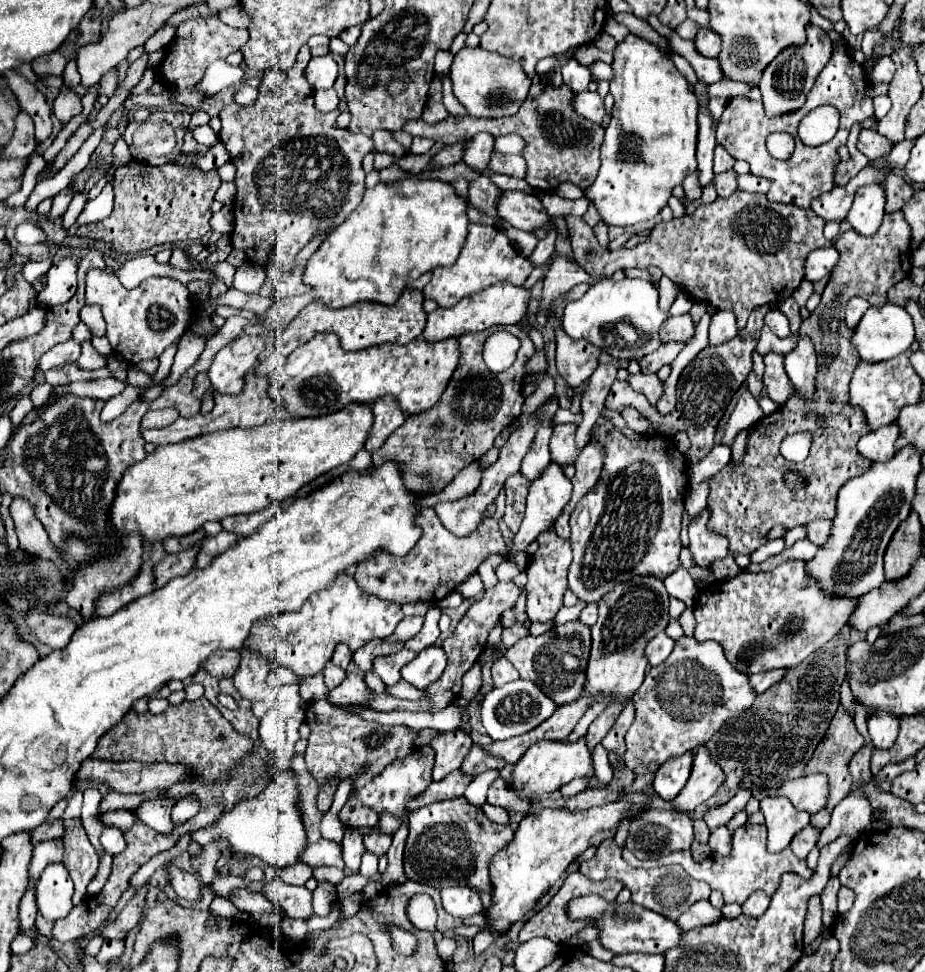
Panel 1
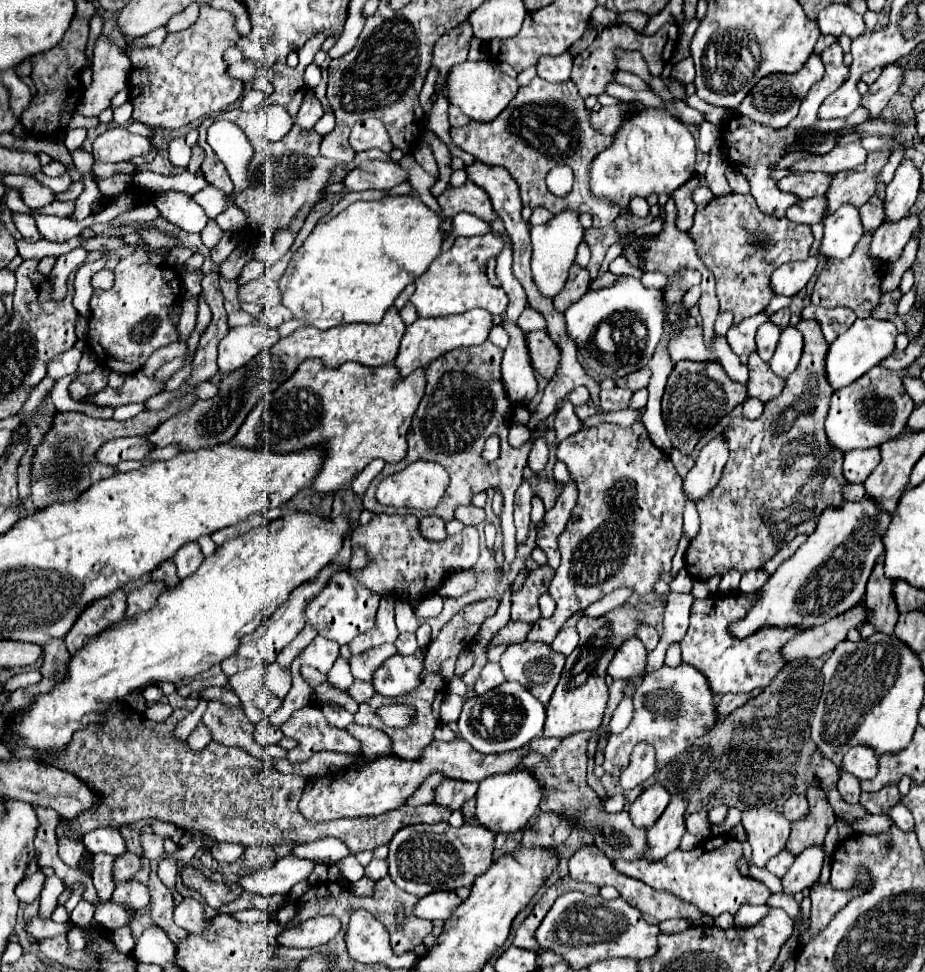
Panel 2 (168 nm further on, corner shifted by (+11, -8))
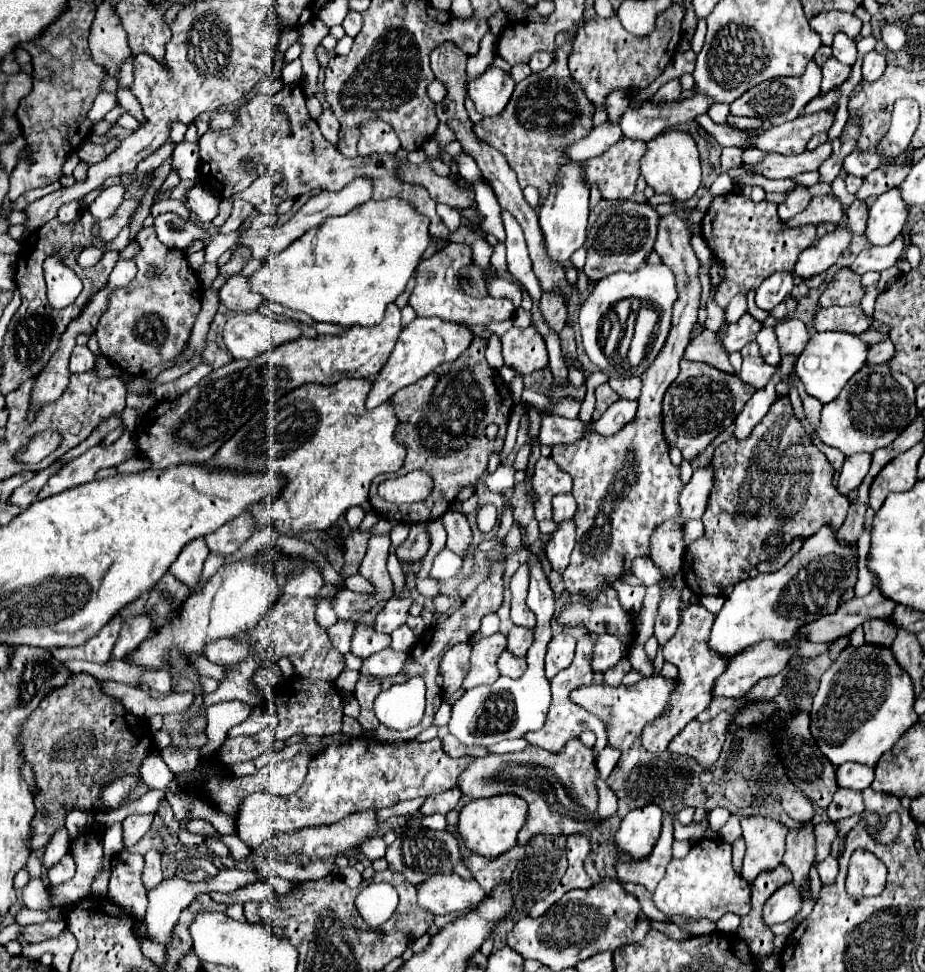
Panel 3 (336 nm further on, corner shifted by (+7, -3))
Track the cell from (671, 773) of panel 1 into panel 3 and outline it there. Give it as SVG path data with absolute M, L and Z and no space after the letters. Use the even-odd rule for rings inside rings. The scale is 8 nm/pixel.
M648 805L630 811L620 829L614 835L614 845L620 853L628 855L632 861L644 859L652 853L662 825L662 809L658 805Z

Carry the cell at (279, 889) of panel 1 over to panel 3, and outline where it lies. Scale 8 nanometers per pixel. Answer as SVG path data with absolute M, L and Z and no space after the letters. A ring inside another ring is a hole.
M256 881L250 883L248 887L240 887L238 891L232 893L212 893L210 895L216 903L224 903L224 905L234 905L234 903L246 903L246 901L262 901L272 897L272 887L266 885L264 881Z

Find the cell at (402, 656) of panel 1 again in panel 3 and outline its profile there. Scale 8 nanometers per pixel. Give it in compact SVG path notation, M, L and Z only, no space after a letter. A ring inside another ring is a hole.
M358 623L356 633L352 637L352 653L366 659L372 653L378 653L382 649L390 647L390 635L378 633L372 625Z

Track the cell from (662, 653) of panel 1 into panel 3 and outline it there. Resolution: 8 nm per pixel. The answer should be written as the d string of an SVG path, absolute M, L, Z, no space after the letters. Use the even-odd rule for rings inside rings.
M600 635L592 647L592 671L604 673L608 667L614 667L620 661L620 655L624 651L624 645L620 639L614 639L614 635Z

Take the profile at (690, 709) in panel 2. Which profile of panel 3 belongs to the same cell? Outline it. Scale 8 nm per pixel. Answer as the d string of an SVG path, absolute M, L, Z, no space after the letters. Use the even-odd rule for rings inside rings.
M646 677L636 685L618 685L610 687L606 683L590 683L574 689L570 699L584 707L588 713L594 713L598 719L604 721L608 733L608 745L620 751L628 751L630 745L640 737L644 725L662 715L664 707L668 707L668 695L676 689L676 681L664 677Z

